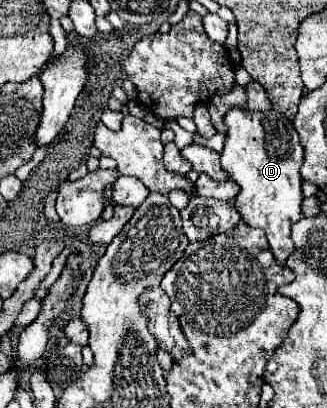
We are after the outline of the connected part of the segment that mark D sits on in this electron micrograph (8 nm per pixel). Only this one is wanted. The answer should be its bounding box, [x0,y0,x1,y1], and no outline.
[221,109,305,265]

